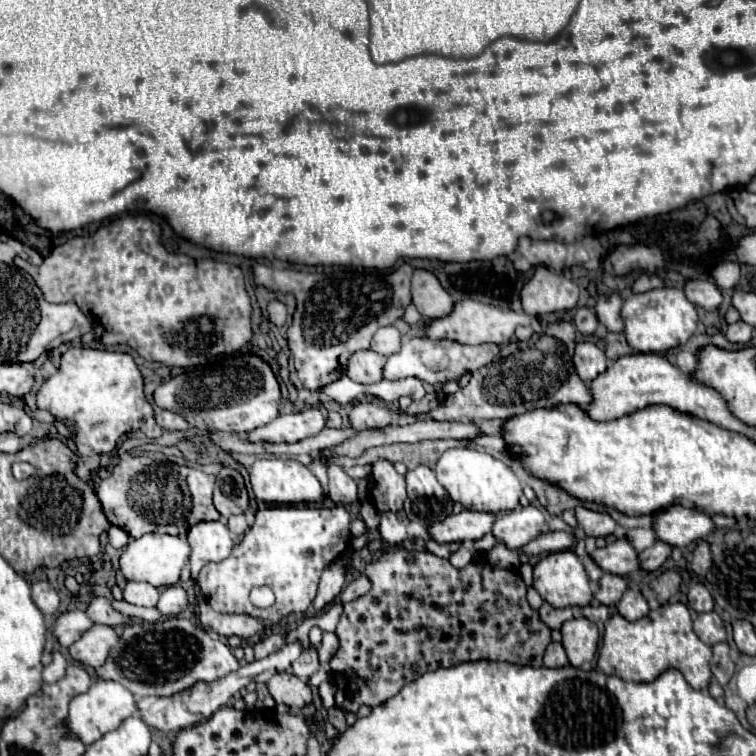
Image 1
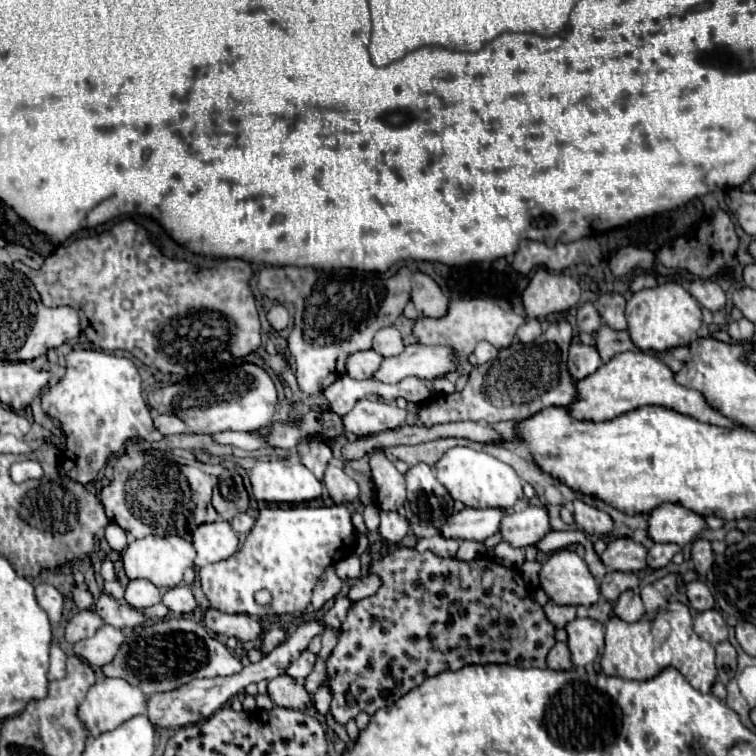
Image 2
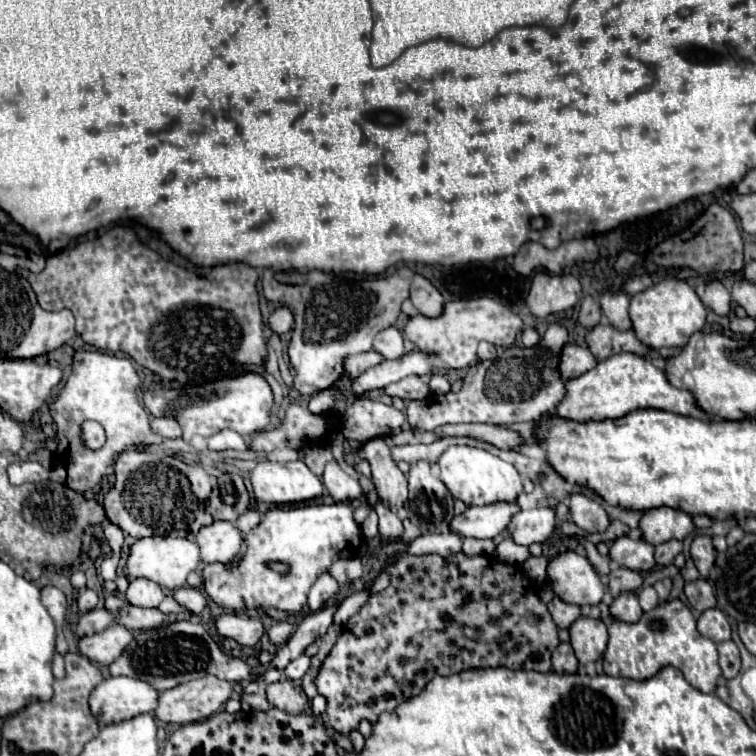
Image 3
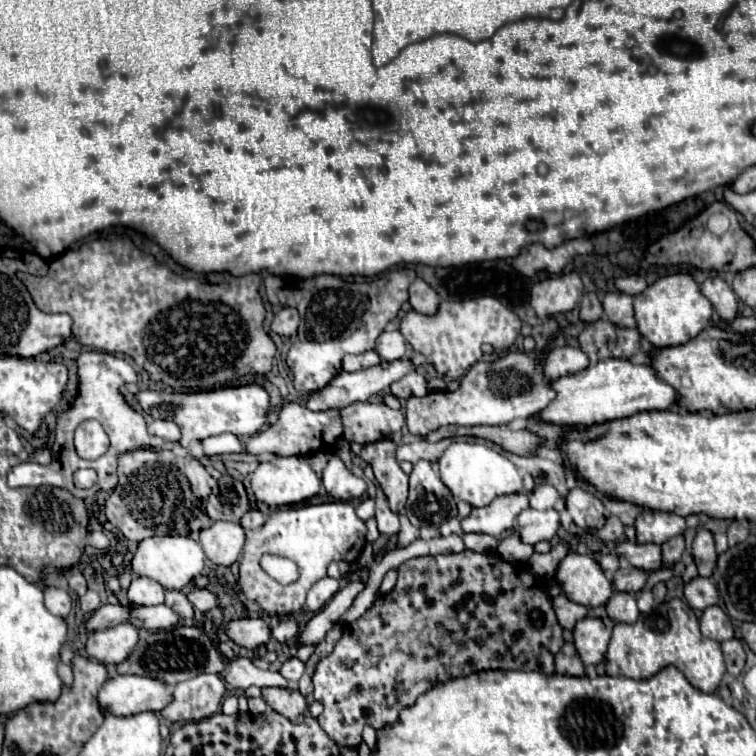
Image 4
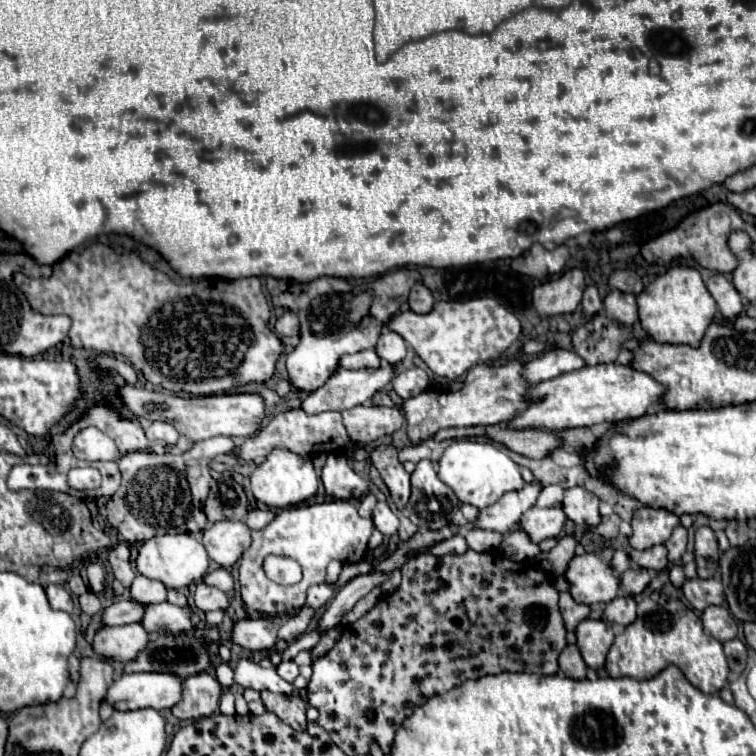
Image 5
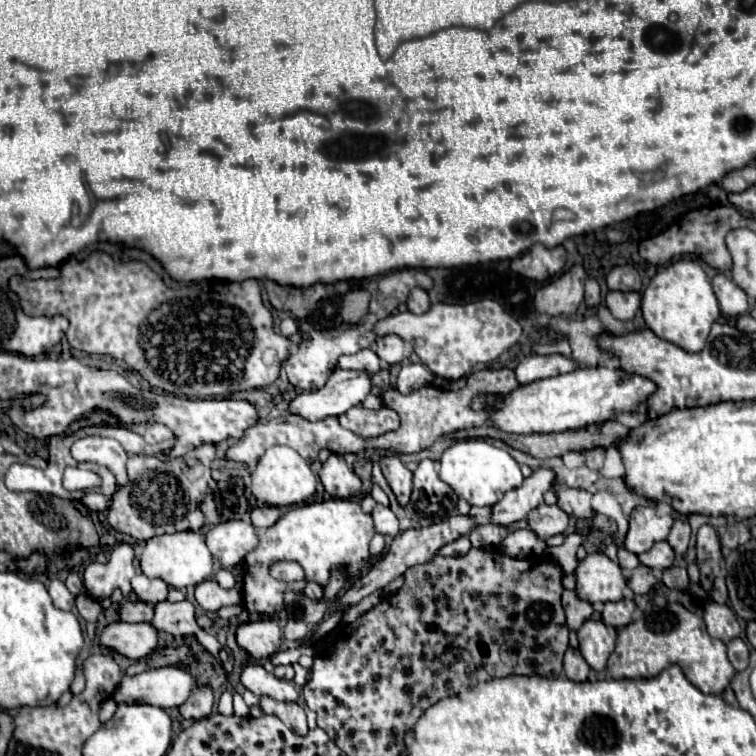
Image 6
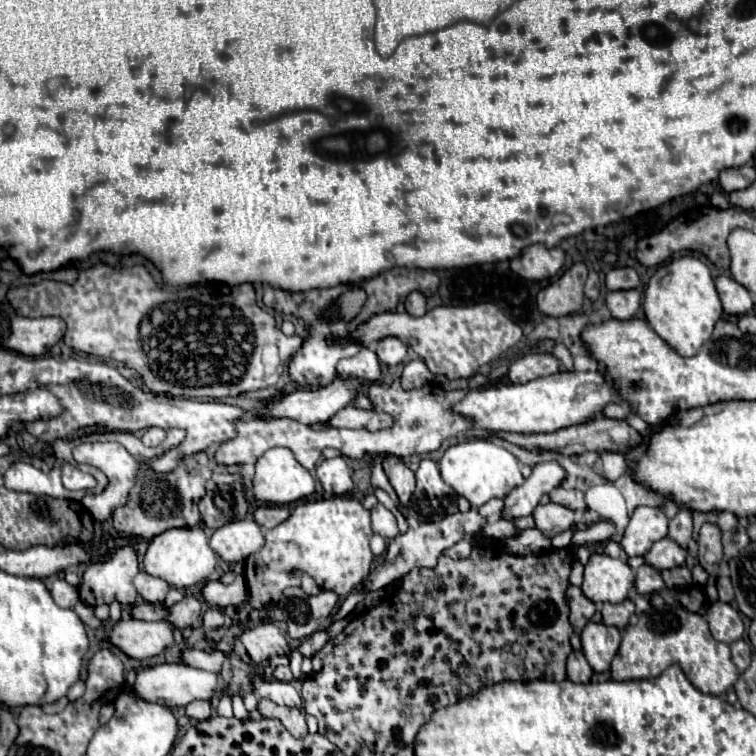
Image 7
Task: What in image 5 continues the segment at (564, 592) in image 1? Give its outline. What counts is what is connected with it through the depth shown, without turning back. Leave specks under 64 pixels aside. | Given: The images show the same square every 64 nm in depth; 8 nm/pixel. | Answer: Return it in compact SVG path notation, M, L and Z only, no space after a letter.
M596 554L574 556L570 568L566 572L572 588L570 594L580 604L596 604L610 602L618 596L620 578L614 574L612 566L598 558Z

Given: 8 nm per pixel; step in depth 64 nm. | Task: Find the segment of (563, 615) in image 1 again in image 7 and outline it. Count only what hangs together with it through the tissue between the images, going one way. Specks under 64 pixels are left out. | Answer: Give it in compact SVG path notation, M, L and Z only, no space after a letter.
M578 586L568 588L568 604L570 604L570 620L576 632L580 632L596 612L596 604L584 596Z

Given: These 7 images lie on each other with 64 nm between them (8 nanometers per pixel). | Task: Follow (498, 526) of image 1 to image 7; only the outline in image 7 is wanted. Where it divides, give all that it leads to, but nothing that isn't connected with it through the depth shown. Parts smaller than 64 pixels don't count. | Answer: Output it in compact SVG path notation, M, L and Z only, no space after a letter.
M554 502L538 506L532 516L536 520L536 528L540 528L540 532L544 532L550 538L564 530L570 530L576 524L576 512L568 506Z

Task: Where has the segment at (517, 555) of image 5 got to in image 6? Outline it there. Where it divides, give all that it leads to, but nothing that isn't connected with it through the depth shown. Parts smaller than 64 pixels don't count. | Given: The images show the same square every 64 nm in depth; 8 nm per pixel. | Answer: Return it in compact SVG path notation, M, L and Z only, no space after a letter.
M514 530L502 540L502 550L508 552L508 556L520 556L520 558L540 558L548 552L548 546L544 540L536 536L536 532L528 530Z

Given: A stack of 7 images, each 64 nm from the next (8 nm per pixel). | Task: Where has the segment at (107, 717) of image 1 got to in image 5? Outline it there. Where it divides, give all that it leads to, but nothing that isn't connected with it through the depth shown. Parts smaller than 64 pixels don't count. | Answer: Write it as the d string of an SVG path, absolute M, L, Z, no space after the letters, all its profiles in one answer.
M172 672L122 674L112 682L112 688L108 688L106 702L116 710L166 710L182 700L182 682L182 676Z

